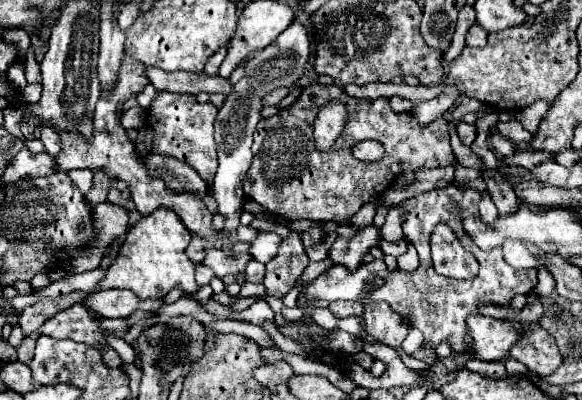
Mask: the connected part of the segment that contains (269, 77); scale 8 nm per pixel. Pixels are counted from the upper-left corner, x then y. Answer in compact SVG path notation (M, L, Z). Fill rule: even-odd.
M292 23L278 39L264 47L264 51L258 51L254 57L250 57L244 63L246 75L232 87L232 95L226 95L224 105L218 109L216 117L216 145L218 145L218 171L212 183L214 189L214 199L218 201L220 215L226 217L226 227L228 231L228 243L236 241L236 227L240 225L240 209L244 203L244 191L240 187L250 163L252 163L252 135L256 131L258 121L262 119L262 109L264 109L264 97L284 85L292 85L300 79L304 65L310 55L310 39L308 31L300 23Z

